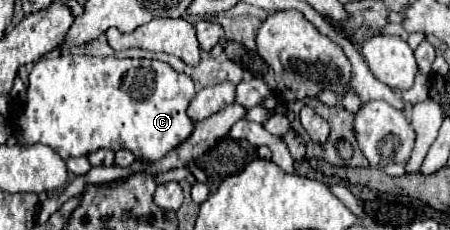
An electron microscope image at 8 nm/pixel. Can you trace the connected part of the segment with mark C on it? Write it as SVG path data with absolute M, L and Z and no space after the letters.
M57 54L41 58L27 86L27 100L17 106L19 112L17 132L23 144L41 142L51 146L63 160L71 156L87 156L99 148L109 148L113 152L125 148L135 154L137 160L159 160L169 154L175 146L183 144L193 130L193 122L187 116L187 106L197 94L193 80L187 74L175 72L167 62L161 60L119 60L119 58L99 58L99 56L73 56Z

